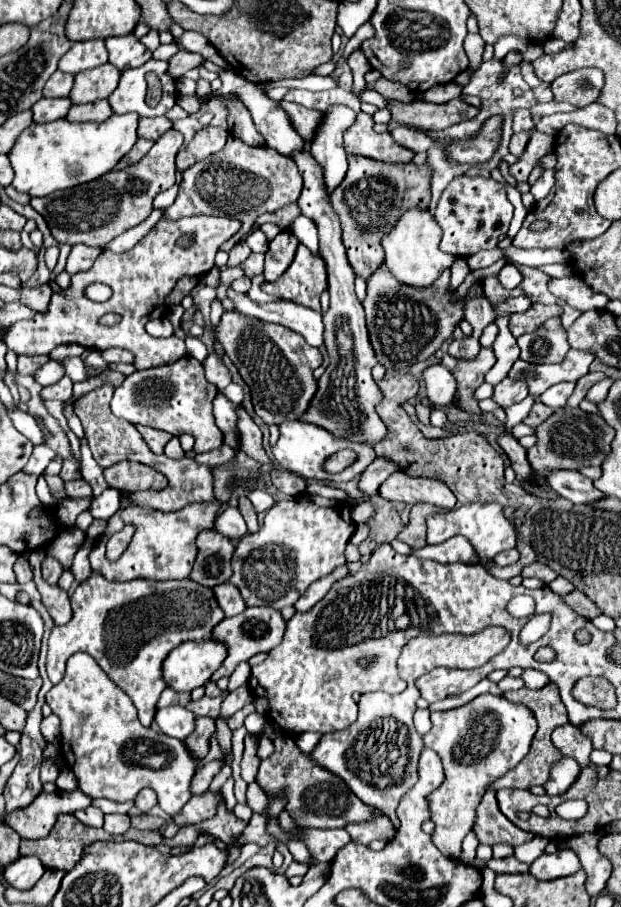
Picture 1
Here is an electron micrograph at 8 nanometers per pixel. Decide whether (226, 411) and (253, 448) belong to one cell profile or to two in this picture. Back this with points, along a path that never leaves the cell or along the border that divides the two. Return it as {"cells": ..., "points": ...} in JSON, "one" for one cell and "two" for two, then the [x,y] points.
{"cells":"two","points":[[239,405],[239,408],[237,409],[239,418],[237,427],[240,431],[242,441],[241,450]]}

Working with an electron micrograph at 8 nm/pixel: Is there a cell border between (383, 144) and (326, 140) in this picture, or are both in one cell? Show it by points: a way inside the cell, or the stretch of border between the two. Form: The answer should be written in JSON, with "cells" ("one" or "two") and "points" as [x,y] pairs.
{"cells":"two","points":[[348,156],[344,148],[343,135],[344,132],[354,123],[357,113]]}

